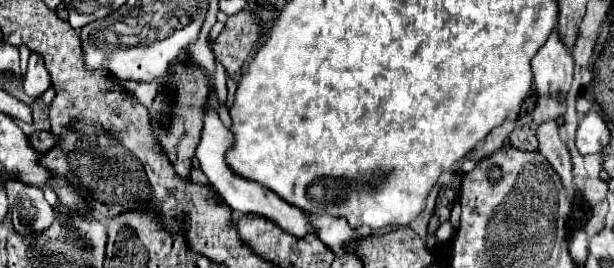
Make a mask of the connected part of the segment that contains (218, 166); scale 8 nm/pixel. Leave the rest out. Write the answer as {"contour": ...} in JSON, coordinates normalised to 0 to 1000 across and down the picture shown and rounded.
{"contour":[[[339,407],[336,437],[332,437],[329,519],[326,519],[326,541],[319,556],[319,586],[326,601],[326,631],[336,646],[345,705],[362,735],[362,750],[368,765],[375,765],[375,780],[381,780],[381,787],[423,802],[423,810],[443,825],[446,840],[453,840],[463,869],[469,869],[476,884],[498,884],[502,869],[515,869],[502,795],[495,795],[485,772],[469,765],[450,720],[440,720],[440,705],[433,705],[427,690],[414,690],[410,675],[394,675],[394,660],[381,660],[381,646],[375,646],[375,631],[368,631],[368,601],[365,601],[368,556],[375,556],[375,489],[365,474],[355,422],[349,407]]]}

